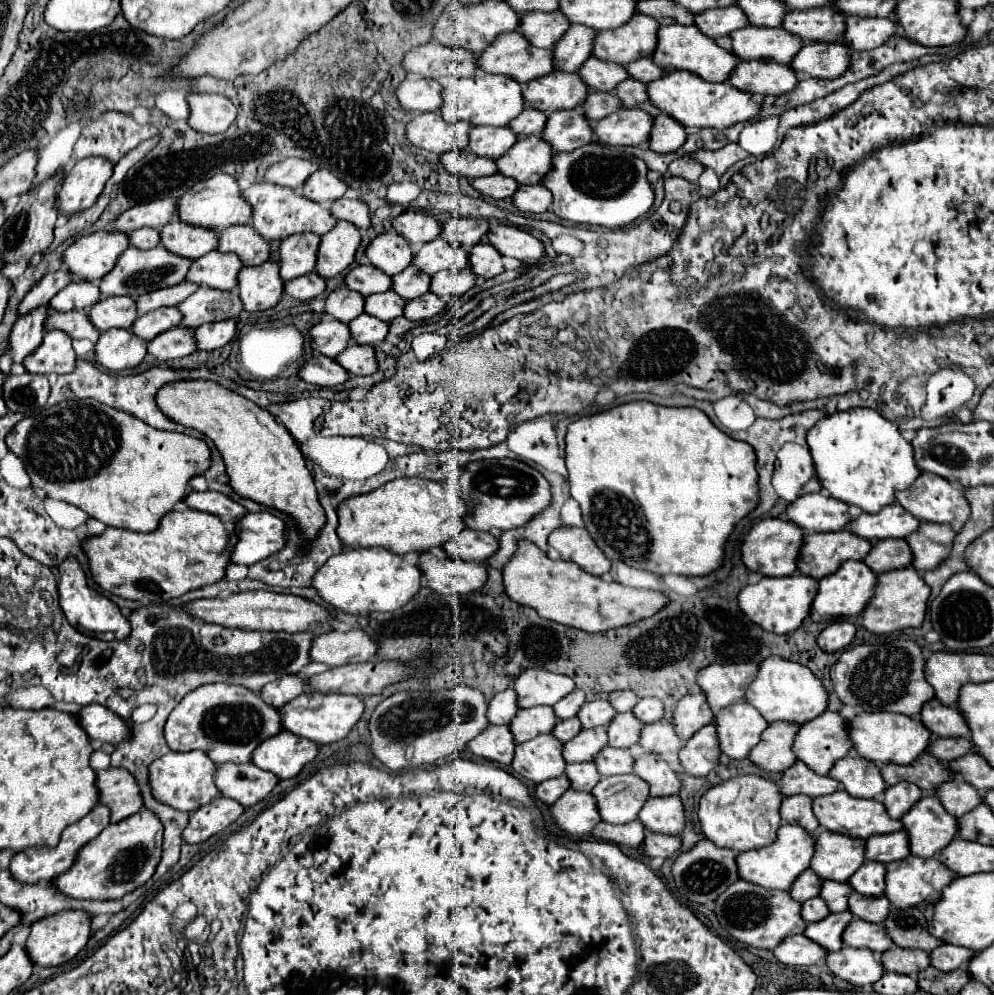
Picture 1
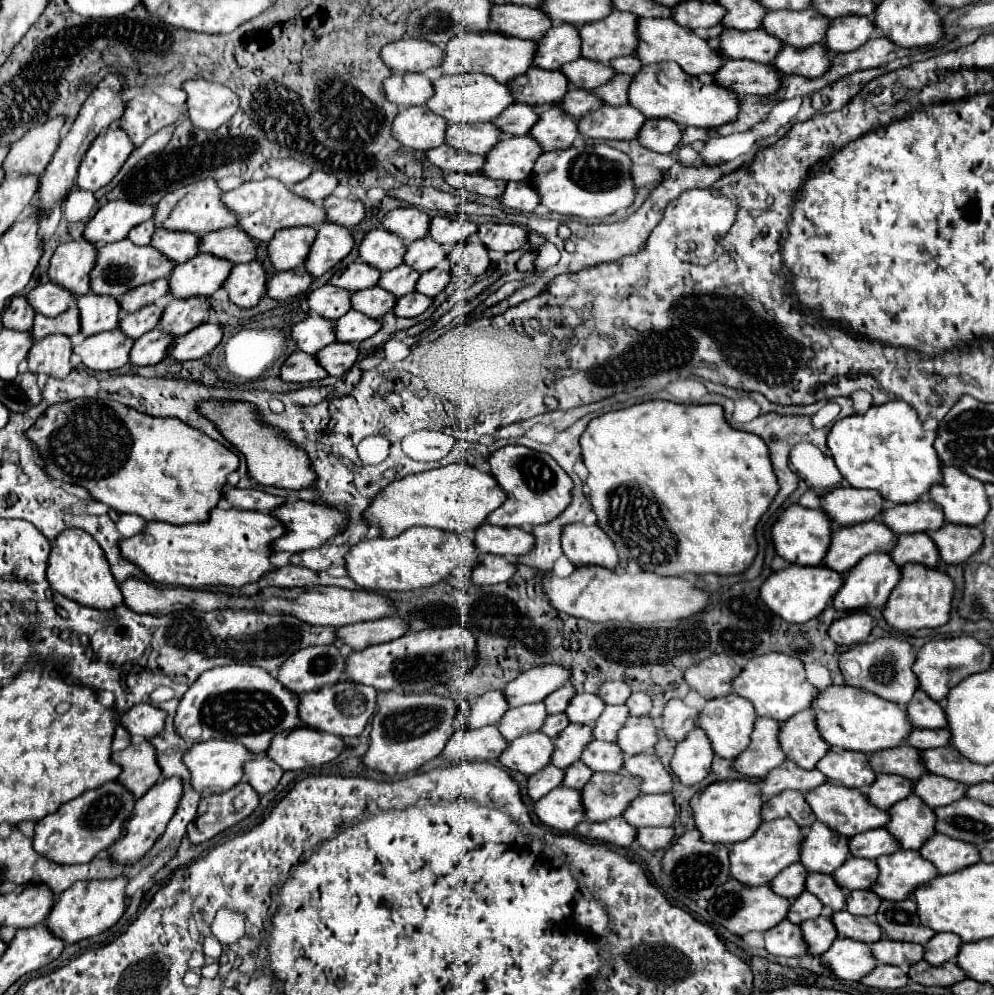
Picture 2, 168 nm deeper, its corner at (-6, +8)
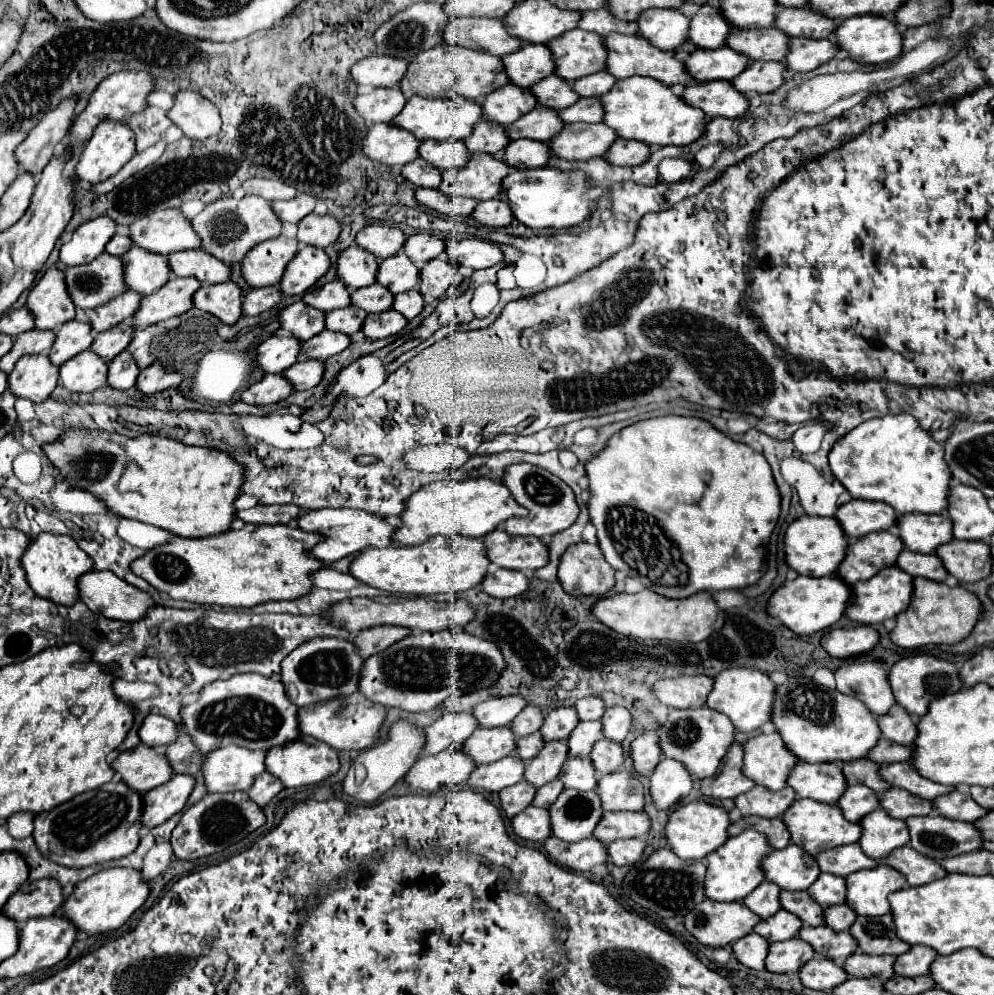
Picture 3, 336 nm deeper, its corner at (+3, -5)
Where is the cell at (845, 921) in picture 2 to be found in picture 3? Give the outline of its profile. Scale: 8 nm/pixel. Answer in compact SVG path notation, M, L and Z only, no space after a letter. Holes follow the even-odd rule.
M828 925L802 927L798 937L808 941L816 953L828 959L836 959L838 963L848 959L848 955L852 955L858 949L850 931L832 931L832 927Z

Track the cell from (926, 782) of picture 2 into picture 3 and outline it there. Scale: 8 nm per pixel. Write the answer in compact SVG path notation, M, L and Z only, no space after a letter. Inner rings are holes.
M892 787L884 793L884 797L880 799L882 809L896 817L896 819L908 819L908 817L922 817L922 815L930 815L930 811L934 809L932 801L926 799L914 799L914 795L908 795L908 791Z

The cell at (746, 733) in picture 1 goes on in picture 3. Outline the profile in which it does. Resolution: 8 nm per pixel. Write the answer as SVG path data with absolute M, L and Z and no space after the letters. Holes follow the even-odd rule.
M710 707L700 709L682 709L682 711L670 711L668 719L658 727L660 735L660 747L664 751L664 757L672 757L686 765L692 777L706 779L712 777L718 767L720 759L728 753L728 747L734 743L736 729L732 727L730 719L726 715L720 715L718 711L712 711Z

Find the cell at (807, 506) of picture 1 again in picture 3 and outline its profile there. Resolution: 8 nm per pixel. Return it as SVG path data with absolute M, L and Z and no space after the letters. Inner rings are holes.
M852 499L850 503L838 507L836 511L836 519L842 531L852 539L868 535L872 531L890 529L894 527L896 517L898 517L896 511L882 501Z

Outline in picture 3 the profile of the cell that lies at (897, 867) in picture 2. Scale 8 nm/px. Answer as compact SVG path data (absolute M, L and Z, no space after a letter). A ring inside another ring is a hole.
M884 863L876 869L856 871L846 877L848 893L846 905L854 907L858 915L884 915L890 911L888 895L906 887L898 871L888 869Z

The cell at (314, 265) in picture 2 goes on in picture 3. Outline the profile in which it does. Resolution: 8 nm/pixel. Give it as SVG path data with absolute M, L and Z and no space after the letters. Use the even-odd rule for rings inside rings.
M304 245L288 263L280 289L284 295L304 295L330 269L330 257L320 247Z

